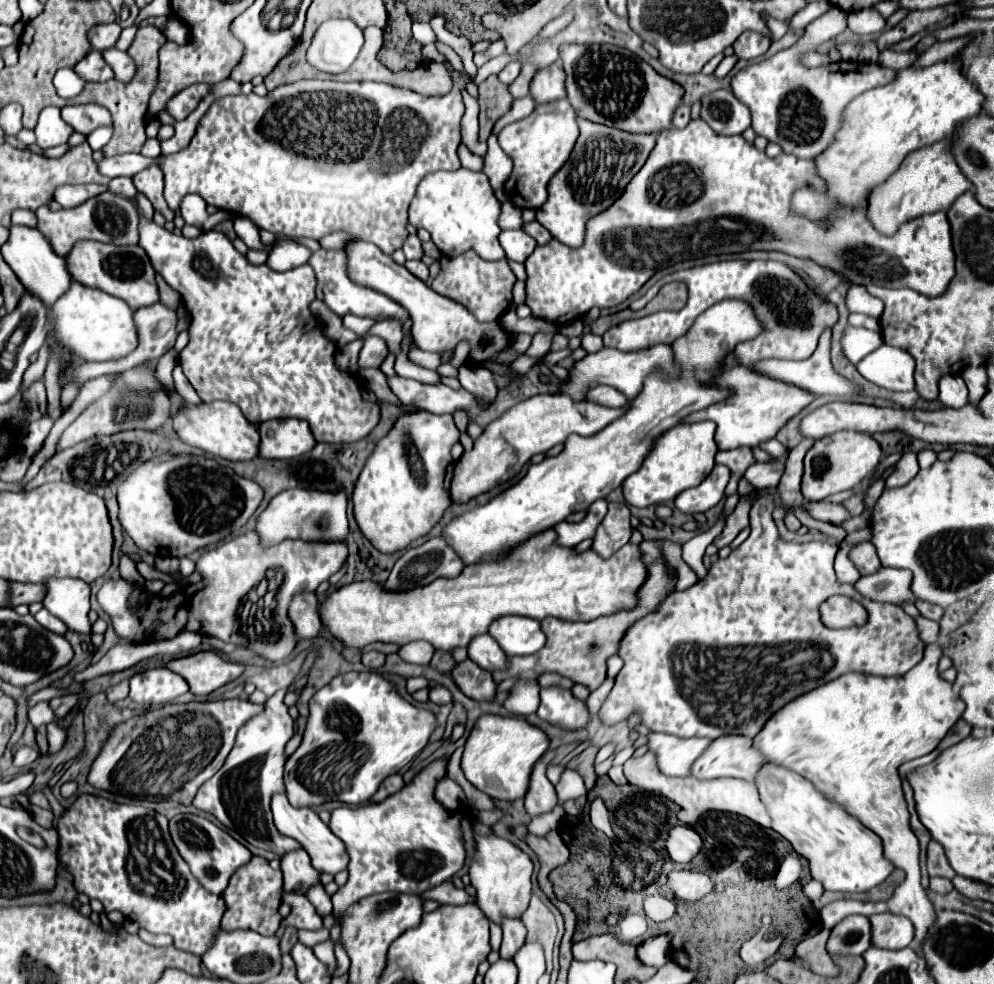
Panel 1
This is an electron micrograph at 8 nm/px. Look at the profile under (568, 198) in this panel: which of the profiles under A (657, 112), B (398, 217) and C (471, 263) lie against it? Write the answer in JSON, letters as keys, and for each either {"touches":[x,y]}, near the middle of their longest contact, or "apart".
{"A":{"touches":[616,127]},"B":"apart","C":"apart"}

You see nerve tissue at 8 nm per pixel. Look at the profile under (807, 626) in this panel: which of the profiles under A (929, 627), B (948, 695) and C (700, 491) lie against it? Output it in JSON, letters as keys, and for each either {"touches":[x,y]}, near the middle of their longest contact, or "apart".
{"A":{"touches":[917,632]},"B":{"touches":[832,681]},"C":"apart"}

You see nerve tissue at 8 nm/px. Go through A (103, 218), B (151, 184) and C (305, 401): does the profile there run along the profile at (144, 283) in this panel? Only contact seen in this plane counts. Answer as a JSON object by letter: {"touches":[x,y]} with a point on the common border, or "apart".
{"A":{"touches":[99,241]},"B":"apart","C":{"touches":[147,257]}}

